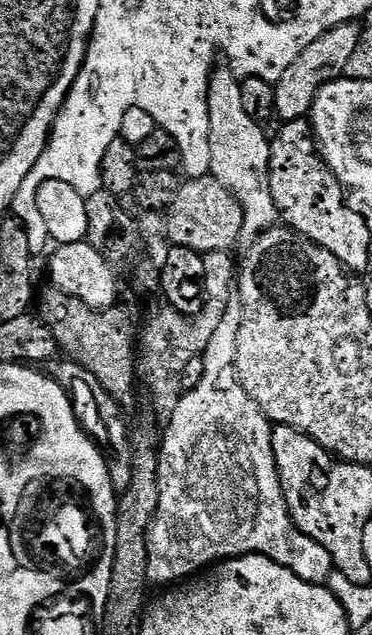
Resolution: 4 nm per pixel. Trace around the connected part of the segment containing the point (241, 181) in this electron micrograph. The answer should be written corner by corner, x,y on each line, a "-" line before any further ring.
229,65
215,66
208,89
208,121
210,122
210,175
236,197
244,213
242,239
253,241
279,222
278,206
270,192
271,136
265,135
263,124
244,110
244,97
239,76

